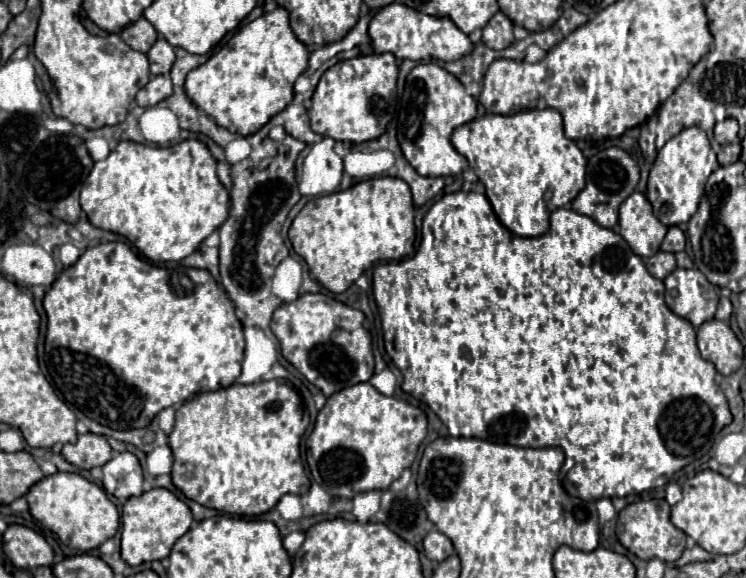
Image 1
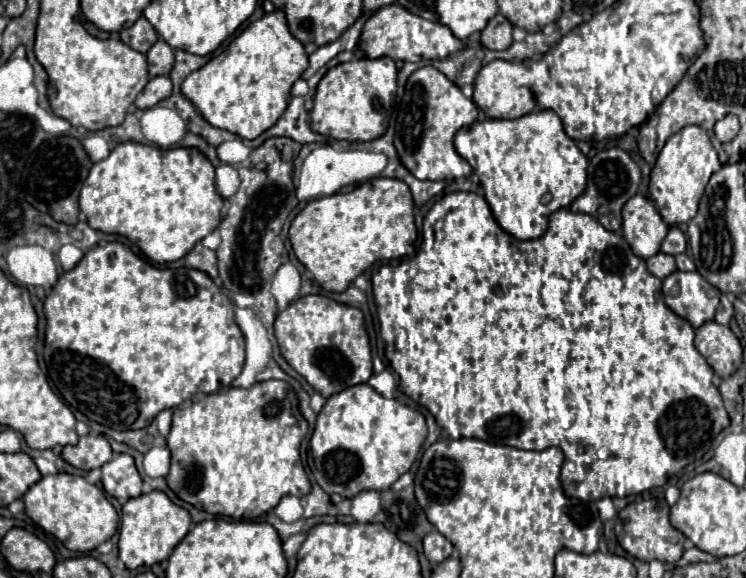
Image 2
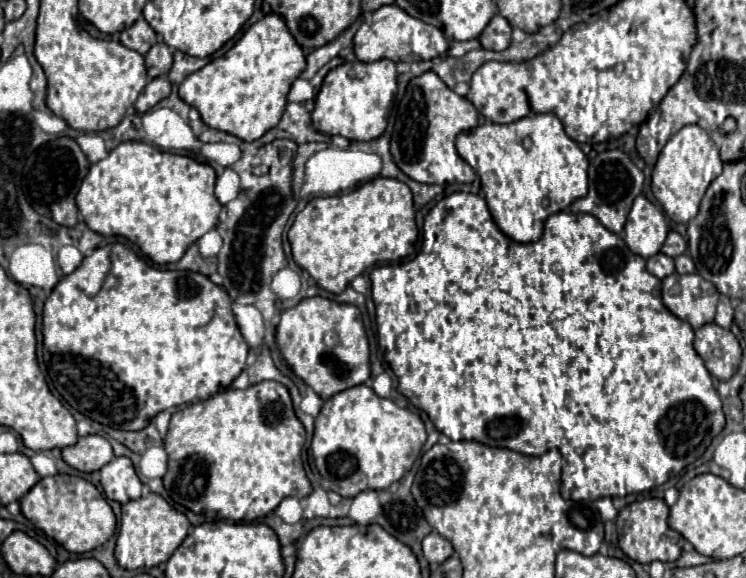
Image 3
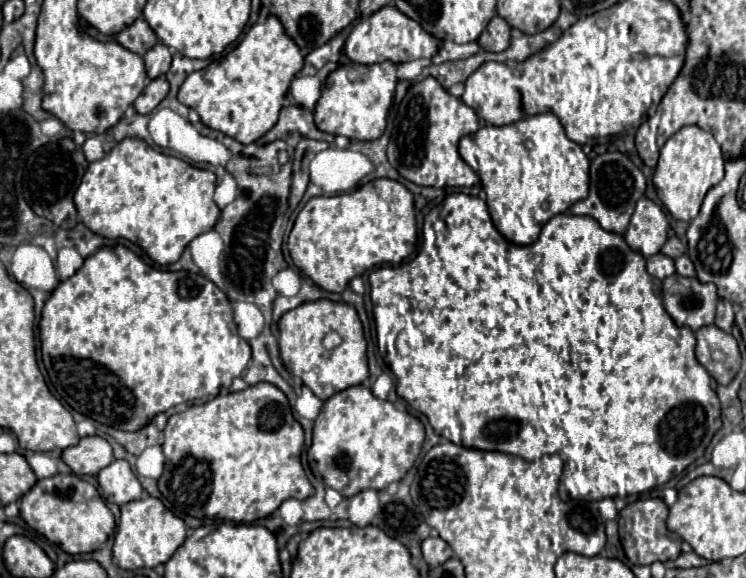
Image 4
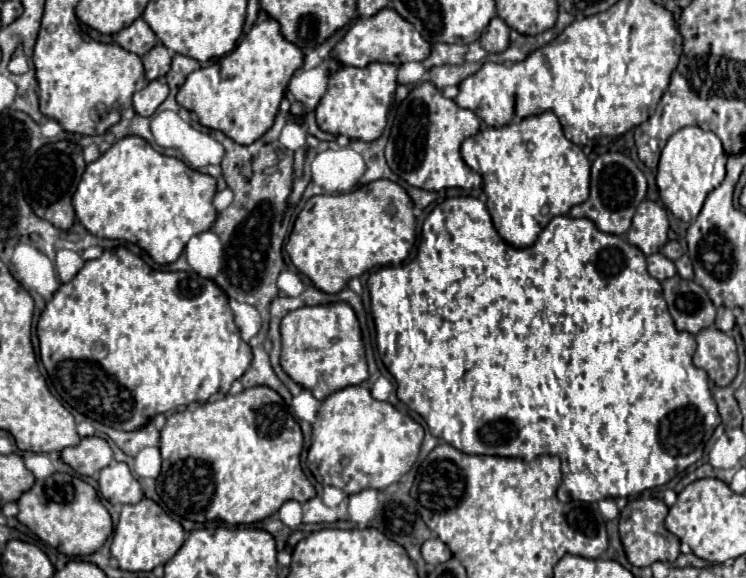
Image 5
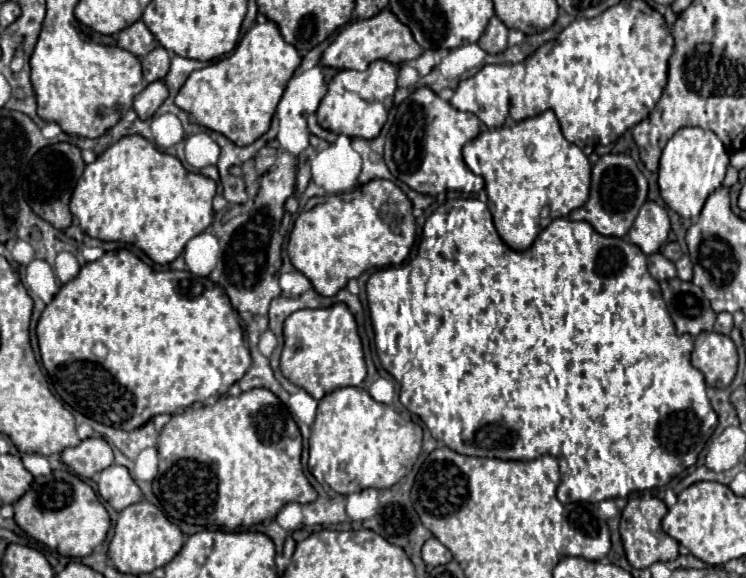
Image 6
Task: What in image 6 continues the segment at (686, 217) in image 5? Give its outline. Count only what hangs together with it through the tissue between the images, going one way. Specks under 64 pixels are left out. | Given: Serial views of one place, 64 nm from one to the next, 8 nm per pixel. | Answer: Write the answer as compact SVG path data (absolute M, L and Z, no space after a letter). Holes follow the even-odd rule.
M680 128L662 150L659 160L658 186L665 205L682 218L696 220L706 198L722 186L728 168L728 152L712 130Z

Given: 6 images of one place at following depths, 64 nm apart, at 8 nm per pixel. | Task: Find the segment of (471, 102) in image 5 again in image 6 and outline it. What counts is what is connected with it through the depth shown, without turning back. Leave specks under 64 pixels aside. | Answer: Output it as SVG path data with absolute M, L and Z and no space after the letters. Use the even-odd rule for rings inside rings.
M472 76L466 78L458 84L454 98L450 100L450 104L462 112L480 112L480 96L476 96L476 80L480 80L480 76Z

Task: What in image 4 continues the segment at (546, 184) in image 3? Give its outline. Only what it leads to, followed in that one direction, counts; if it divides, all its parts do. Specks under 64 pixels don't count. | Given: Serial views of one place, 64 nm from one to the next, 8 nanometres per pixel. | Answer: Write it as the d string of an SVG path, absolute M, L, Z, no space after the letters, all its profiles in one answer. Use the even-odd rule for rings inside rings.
M552 114L526 116L506 126L482 126L478 132L462 136L458 152L464 161L478 172L486 192L486 204L498 232L514 244L532 244L538 240L542 226L556 214L566 212L574 202L588 196L588 158L582 148L568 140L560 120Z

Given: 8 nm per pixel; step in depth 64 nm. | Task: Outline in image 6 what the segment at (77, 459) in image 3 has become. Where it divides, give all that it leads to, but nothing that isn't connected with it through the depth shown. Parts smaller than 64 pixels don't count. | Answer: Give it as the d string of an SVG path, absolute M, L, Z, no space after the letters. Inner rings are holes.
M90 436L76 448L66 448L62 452L62 462L68 464L78 476L92 478L114 462L114 454L102 436Z

